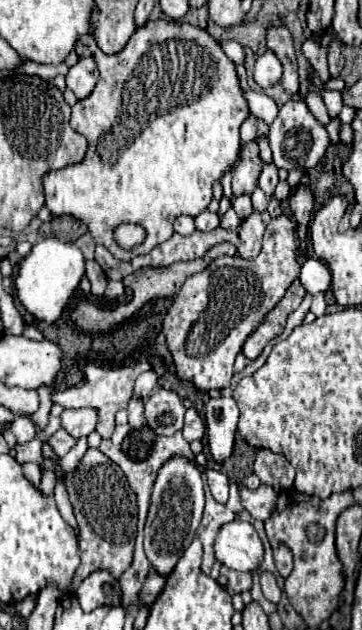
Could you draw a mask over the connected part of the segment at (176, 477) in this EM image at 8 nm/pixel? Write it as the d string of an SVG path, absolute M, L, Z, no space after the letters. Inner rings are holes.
M171 458L167 464L163 464L153 486L151 508L145 524L145 552L157 572L169 574L175 568L195 536L195 530L203 516L203 506L203 480L197 466L187 458Z

